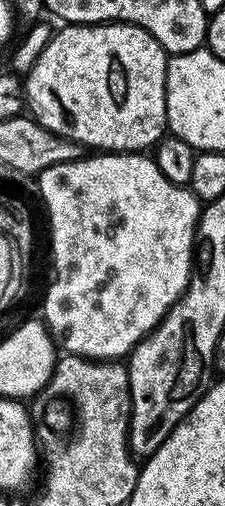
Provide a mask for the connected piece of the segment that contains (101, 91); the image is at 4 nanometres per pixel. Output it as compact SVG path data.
M69 24L61 29L61 32L60 29L53 31L52 41L23 81L26 108L32 119L62 138L101 153L143 153L159 144L168 126L166 66L169 53L145 28L136 24Z

